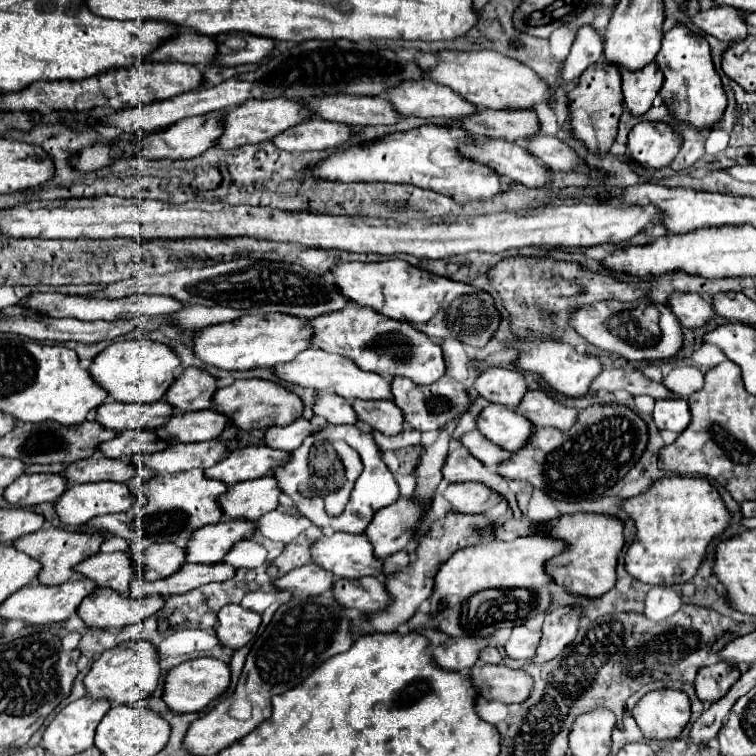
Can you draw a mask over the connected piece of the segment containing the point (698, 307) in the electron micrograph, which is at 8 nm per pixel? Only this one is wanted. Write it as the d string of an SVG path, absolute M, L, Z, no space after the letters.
M674 293L670 297L670 307L674 315L680 319L682 327L686 329L704 327L716 315L710 301L706 301L700 295L692 295L692 293Z

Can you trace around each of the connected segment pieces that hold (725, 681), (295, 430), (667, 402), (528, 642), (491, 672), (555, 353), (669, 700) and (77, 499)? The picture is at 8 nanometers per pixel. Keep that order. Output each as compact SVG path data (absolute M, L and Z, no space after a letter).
M716 663L710 667L702 667L696 675L694 687L700 701L714 703L728 693L728 689L738 681L740 671L730 663Z
M296 419L294 423L286 427L270 427L266 431L266 445L272 449L284 449L284 451L294 451L302 445L302 441L322 429L320 425L314 425L308 419Z
M664 399L656 401L652 417L658 429L682 433L690 423L690 409L684 399Z
M518 625L512 629L512 635L504 645L506 655L512 659L532 659L536 655L536 647L540 639L542 639L542 631L532 631L526 625Z
M506 665L472 667L470 677L482 697L504 705L524 703L534 687L534 679L526 671L510 669Z
M518 341L516 347L518 347L518 359L516 359L518 369L542 375L556 391L566 393L570 397L586 395L590 391L592 381L602 371L602 363L600 363L598 357L580 355L568 343L554 343L554 341L548 341L548 343L528 343L528 341Z
M672 687L656 689L636 703L632 715L646 739L676 739L690 721L690 699Z
M84 483L70 485L68 491L58 499L56 513L66 525L82 525L90 519L112 513L98 509L128 511L140 499L130 491L128 483Z

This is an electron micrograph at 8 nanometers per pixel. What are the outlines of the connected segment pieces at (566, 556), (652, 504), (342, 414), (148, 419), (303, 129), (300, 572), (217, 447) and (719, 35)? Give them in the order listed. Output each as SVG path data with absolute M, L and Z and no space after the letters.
M600 513L560 515L558 519L550 521L548 533L552 537L564 539L570 545L564 553L550 559L548 563L548 573L554 577L554 583L562 585L570 593L584 597L598 597L614 587L618 555L626 543L624 523L618 517L600 515Z
M672 475L658 479L646 493L622 503L636 523L636 539L626 551L626 571L648 585L690 581L706 559L710 541L732 521L720 493L706 477Z
M332 393L318 395L314 413L324 417L332 425L356 425L358 423L358 415L352 409L352 403L348 399L332 395Z
M156 401L156 403L102 403L102 407L96 409L96 421L102 423L108 429L114 431L126 431L126 429L158 429L166 425L174 415L174 407L168 401Z
M310 119L276 135L274 145L290 153L302 153L312 149L336 149L350 139L350 133L352 127L348 125Z
M308 563L290 571L276 583L278 589L292 589L294 595L300 595L300 593L320 595L332 589L332 585L334 585L334 575L330 575L330 571L324 571L314 563Z
M220 439L210 443L174 443L162 453L154 455L136 455L132 461L140 467L150 467L158 473L188 471L188 469L208 469L222 461L228 453L228 447Z
M712 7L708 11L698 11L692 17L692 23L706 35L712 35L720 41L736 41L748 35L748 25L742 19L742 11L734 7Z

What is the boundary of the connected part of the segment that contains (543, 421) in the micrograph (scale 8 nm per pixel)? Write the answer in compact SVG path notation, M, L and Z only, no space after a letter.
M528 391L518 405L518 413L530 419L536 427L558 427L566 431L578 421L580 411L556 403L544 391Z

